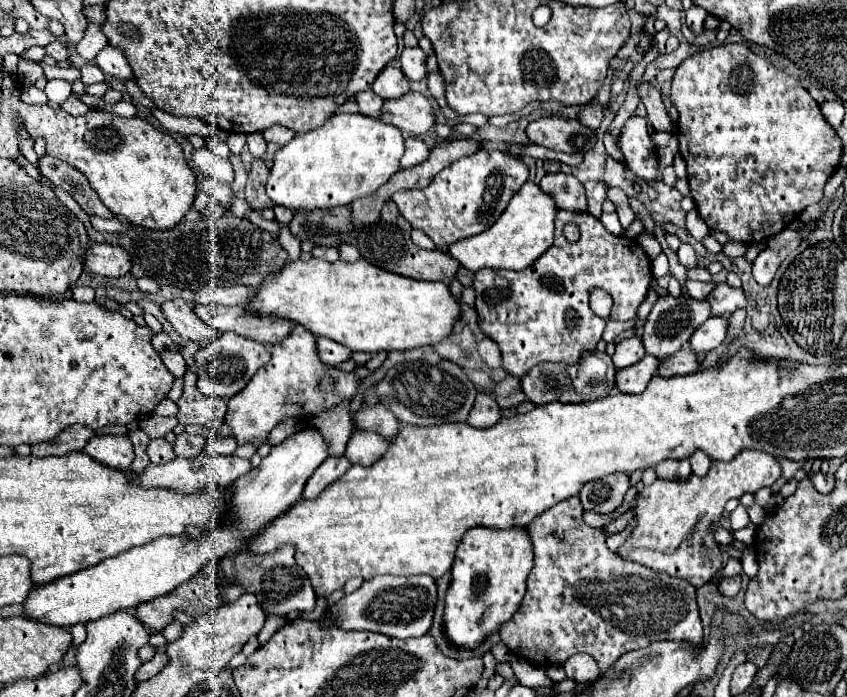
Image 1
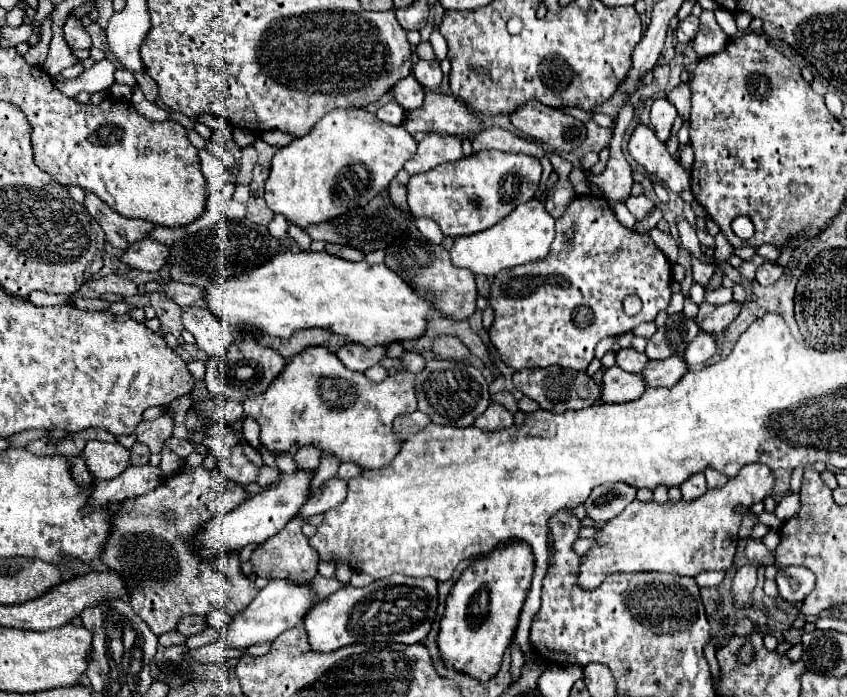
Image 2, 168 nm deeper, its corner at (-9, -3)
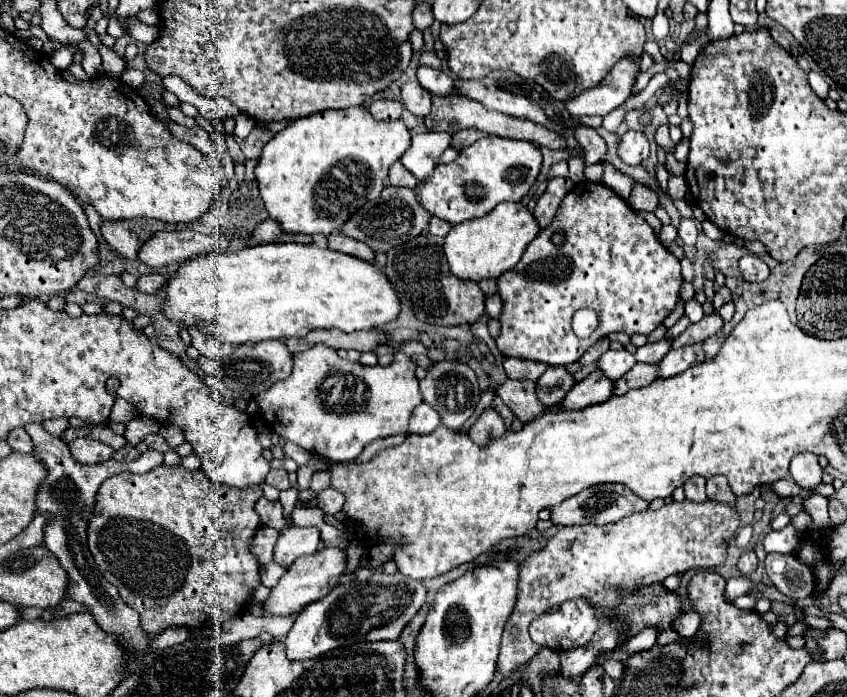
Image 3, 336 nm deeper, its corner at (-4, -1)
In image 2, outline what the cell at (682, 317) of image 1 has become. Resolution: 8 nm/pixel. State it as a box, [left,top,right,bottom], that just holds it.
[646,312,700,360]

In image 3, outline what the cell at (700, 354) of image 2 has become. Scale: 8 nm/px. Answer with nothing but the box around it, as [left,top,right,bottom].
[659,346,695,378]

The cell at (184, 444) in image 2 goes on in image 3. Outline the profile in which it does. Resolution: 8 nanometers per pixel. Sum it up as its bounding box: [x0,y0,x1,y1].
[143,434,169,452]

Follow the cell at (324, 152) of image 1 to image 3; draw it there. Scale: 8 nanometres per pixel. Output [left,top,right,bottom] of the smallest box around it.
[255,106,411,236]

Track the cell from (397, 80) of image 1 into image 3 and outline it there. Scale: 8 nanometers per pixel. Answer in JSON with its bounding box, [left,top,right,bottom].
[401,82,431,116]

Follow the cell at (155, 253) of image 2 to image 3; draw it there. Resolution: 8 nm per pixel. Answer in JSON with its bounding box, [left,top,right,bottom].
[139,228,217,266]

